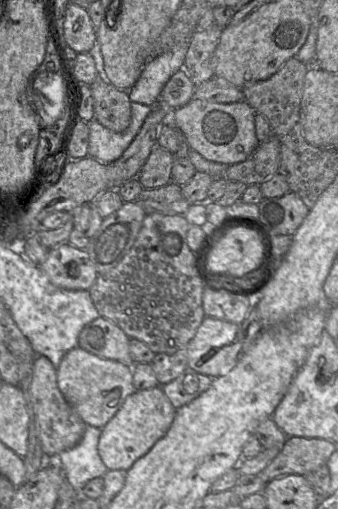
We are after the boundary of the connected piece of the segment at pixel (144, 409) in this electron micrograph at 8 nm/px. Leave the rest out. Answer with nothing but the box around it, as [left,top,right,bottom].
[98,385,176,471]

